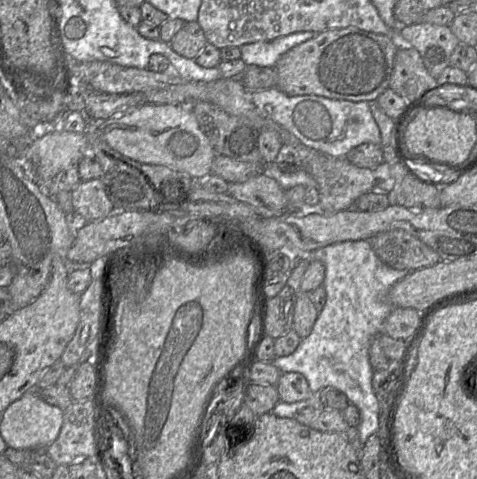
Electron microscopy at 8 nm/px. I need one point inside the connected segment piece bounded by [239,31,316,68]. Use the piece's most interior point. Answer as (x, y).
(263, 54)

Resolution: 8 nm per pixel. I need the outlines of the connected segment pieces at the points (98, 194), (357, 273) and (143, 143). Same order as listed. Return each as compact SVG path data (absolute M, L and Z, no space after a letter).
M101 178L80 181L71 193L74 212L84 221L102 220L114 212Z
M368 240L330 244L306 256L325 266L325 305L311 333L301 340L296 350L287 356L276 356L271 363L283 373L303 374L313 393L326 387L343 392L360 411L357 436L364 445L379 428L379 400L372 387L374 369L370 364L369 349L373 340L383 332L385 322L394 309L389 300L391 287L414 271L397 270L383 263Z
M143 104L131 112L106 120L97 120L97 122L101 122L101 138L123 156L144 164L164 165L194 179L200 179L211 173L211 165L216 152L200 129L189 105Z

